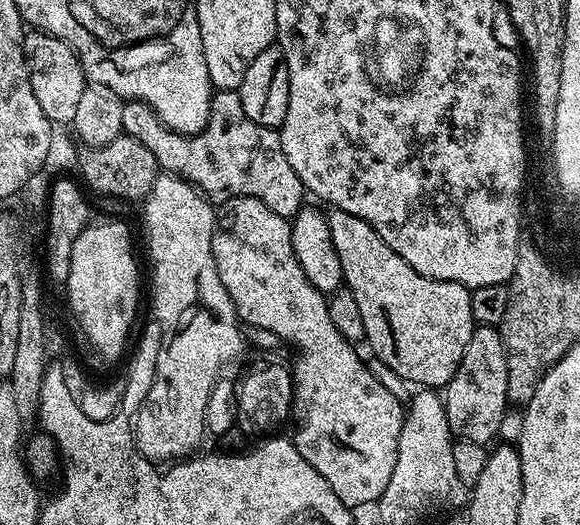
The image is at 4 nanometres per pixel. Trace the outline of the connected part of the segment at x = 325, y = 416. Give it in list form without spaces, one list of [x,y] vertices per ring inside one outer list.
[[[235,197],[220,204],[219,214],[215,219],[213,250],[217,253],[221,253],[221,250],[229,251],[229,271],[227,269],[221,271],[221,280],[229,288],[229,296],[233,298],[237,314],[246,324],[248,324],[247,322],[254,323],[255,326],[262,327],[263,330],[270,331],[273,335],[278,335],[283,342],[290,343],[297,350],[297,360],[292,360],[291,363],[293,373],[293,410],[291,412],[293,435],[291,434],[291,442],[295,445],[295,449],[299,449],[299,453],[305,458],[307,465],[311,465],[311,469],[315,469],[315,473],[319,473],[319,477],[323,477],[323,481],[327,481],[327,485],[331,485],[335,497],[339,497],[339,501],[343,501],[343,505],[347,505],[351,509],[358,509],[357,507],[363,506],[364,503],[373,505],[383,493],[383,489],[387,489],[387,481],[391,481],[391,472],[395,470],[395,457],[399,453],[401,422],[405,419],[403,403],[371,375],[371,370],[366,367],[366,360],[357,356],[358,348],[354,344],[348,343],[339,333],[339,329],[335,329],[335,324],[331,322],[328,298],[319,289],[315,289],[315,285],[311,285],[311,281],[307,279],[307,273],[303,273],[303,269],[295,257],[295,249],[291,245],[289,224],[290,220],[279,217],[279,213],[271,213],[271,209],[267,209],[267,205],[263,205],[263,201],[259,201],[255,197]]]

